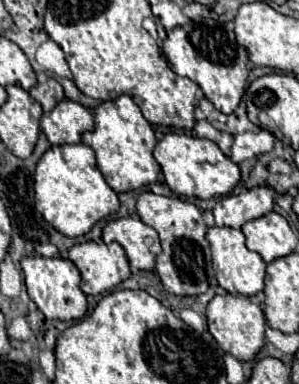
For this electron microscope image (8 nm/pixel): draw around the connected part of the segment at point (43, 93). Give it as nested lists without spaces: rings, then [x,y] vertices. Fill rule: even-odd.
[[[47,78],[45,82],[39,82],[37,86],[33,86],[29,90],[29,94],[43,106],[43,112],[51,112],[55,108],[55,104],[59,104],[61,100],[65,100],[63,88],[55,78]]]

